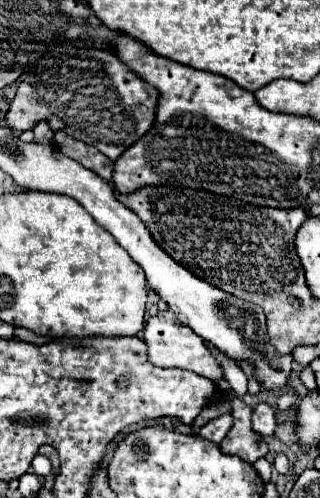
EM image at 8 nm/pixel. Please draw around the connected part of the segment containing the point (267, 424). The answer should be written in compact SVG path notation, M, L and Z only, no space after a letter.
M260 402L253 409L252 428L262 434L262 436L272 436L276 432L276 414L274 414L274 406L270 406L268 402Z

